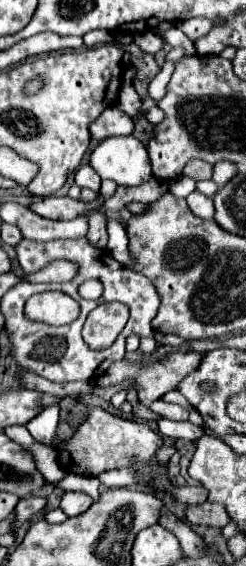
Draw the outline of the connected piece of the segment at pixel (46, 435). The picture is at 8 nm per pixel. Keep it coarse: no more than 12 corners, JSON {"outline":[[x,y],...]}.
{"outline":[[60,407],[44,409],[25,426],[36,441],[50,445]]}

